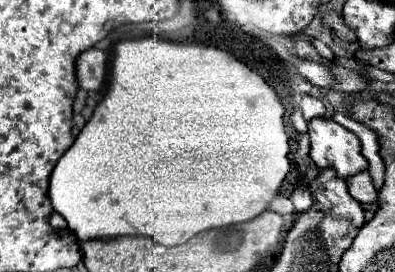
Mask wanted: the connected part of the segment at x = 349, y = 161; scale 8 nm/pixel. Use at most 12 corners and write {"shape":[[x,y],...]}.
{"shape":[[311,119],[309,155],[341,179],[367,169],[353,133]]}

